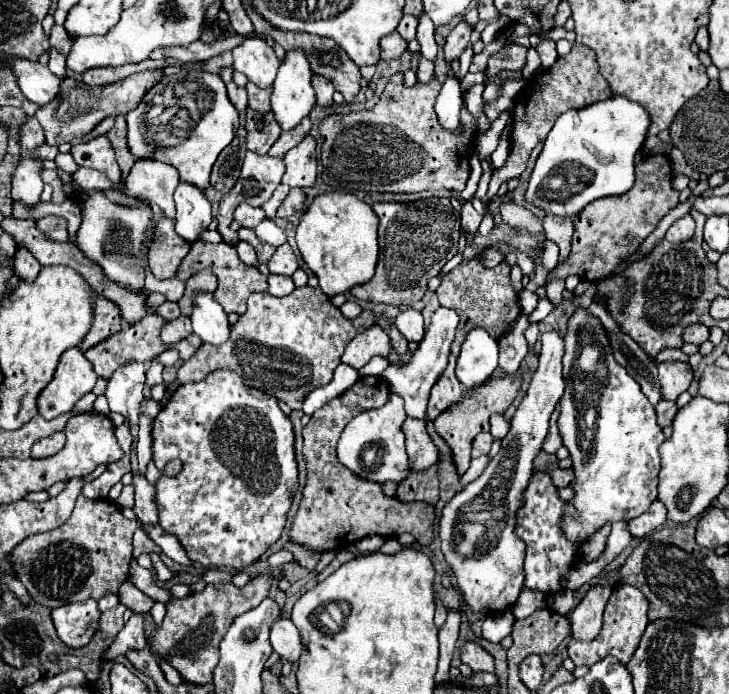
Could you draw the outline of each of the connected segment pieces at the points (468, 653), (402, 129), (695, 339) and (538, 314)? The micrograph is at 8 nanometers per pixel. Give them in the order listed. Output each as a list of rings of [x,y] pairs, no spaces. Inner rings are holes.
[[[467,641],[467,643],[463,645],[463,649],[461,649],[459,659],[461,659],[461,663],[469,665],[473,671],[489,671],[489,673],[495,671],[493,657],[491,657],[485,649],[481,649],[477,643]]]
[[[395,75],[379,103],[371,111],[359,111],[359,113],[349,113],[349,115],[331,115],[321,121],[319,133],[323,137],[321,145],[321,179],[325,185],[333,187],[335,191],[365,191],[365,193],[419,193],[425,189],[449,189],[455,193],[461,193],[471,167],[469,167],[469,143],[471,149],[475,145],[475,119],[467,113],[467,109],[461,109],[461,119],[463,119],[463,135],[457,137],[449,131],[443,131],[441,125],[435,119],[433,103],[435,97],[439,95],[439,81],[433,79],[431,83],[415,83],[413,87],[403,85],[403,77]]]
[[[691,325],[691,327],[685,327],[685,331],[683,331],[683,341],[685,343],[701,345],[707,339],[709,339],[709,329],[705,325]]]
[[[539,299],[539,305],[537,305],[537,309],[529,315],[529,325],[533,325],[533,323],[541,323],[549,313],[551,313],[551,301],[549,299]]]

